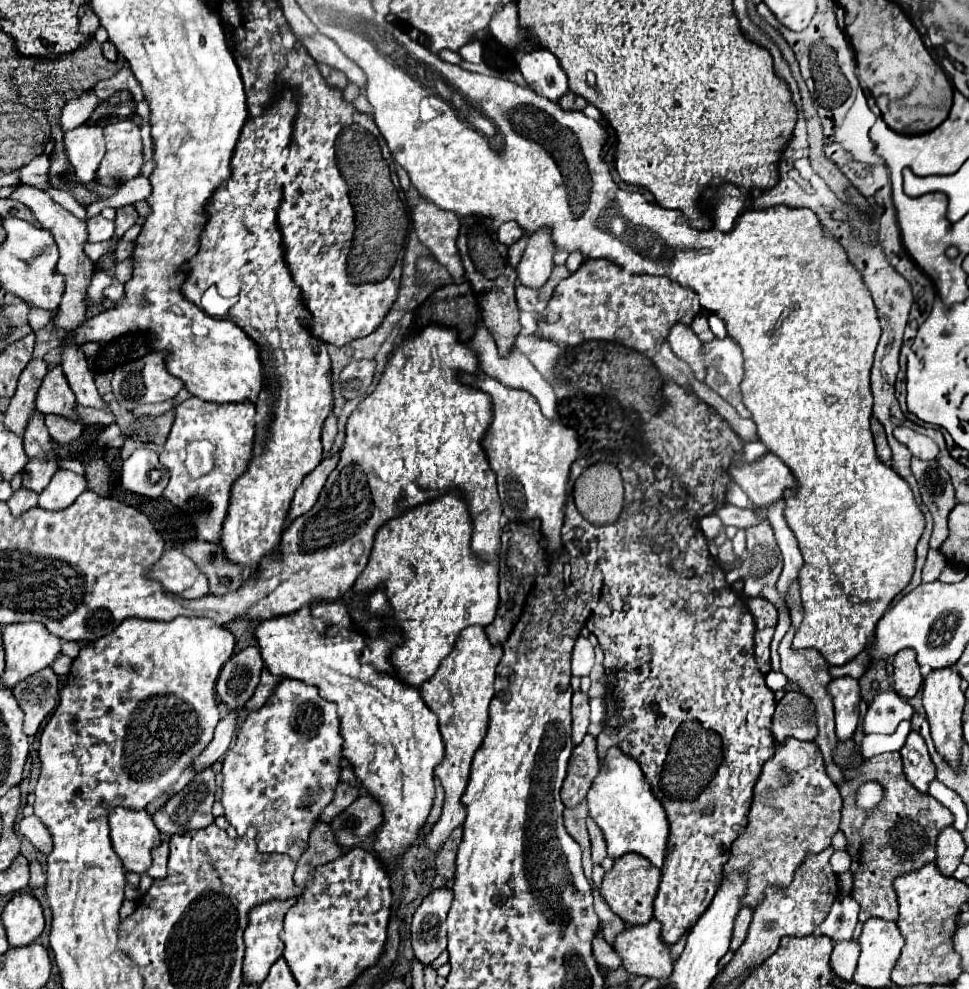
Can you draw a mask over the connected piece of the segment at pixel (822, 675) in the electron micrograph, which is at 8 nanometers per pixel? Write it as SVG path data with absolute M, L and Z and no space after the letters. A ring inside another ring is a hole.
M794 627L788 629L788 633L784 635L784 639L778 645L778 653L780 653L780 667L782 673L798 683L802 687L802 691L814 701L816 705L816 721L818 721L818 737L814 739L814 743L820 747L824 761L832 763L834 761L834 749L838 747L838 737L834 731L834 707L832 707L832 697L828 693L828 683L830 683L830 675L828 675L828 663L824 661L824 657L816 651L816 649L792 649L792 637L794 637Z

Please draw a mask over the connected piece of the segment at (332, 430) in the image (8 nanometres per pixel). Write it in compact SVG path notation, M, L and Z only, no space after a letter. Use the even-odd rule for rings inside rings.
M330 415L330 417L326 417L324 429L322 429L322 445L324 445L326 453L330 451L334 437L336 437L336 415Z

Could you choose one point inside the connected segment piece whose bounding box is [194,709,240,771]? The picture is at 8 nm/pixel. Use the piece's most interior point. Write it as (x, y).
(219, 745)

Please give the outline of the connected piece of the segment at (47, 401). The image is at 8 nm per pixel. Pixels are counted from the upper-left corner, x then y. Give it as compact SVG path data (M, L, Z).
M56 365L54 369L46 373L38 389L36 409L40 413L58 413L58 415L78 421L78 417L74 415L74 405L76 405L76 397L62 373L62 367Z

